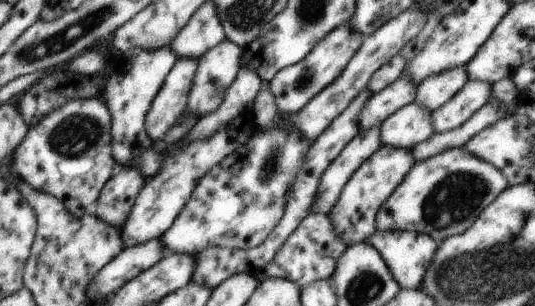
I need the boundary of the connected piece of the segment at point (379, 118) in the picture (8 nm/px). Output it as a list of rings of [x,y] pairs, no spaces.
[[[401,74],[399,79],[388,84],[383,90],[373,93],[361,111],[360,128],[367,130],[371,126],[378,126],[390,114],[412,103],[415,100],[415,88],[417,84],[413,84],[407,74]]]

